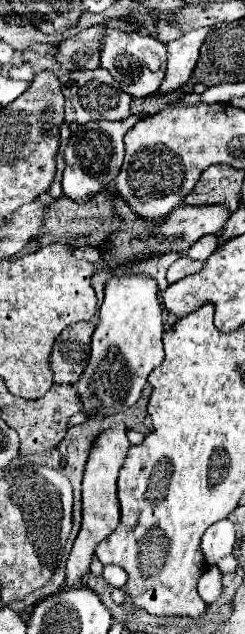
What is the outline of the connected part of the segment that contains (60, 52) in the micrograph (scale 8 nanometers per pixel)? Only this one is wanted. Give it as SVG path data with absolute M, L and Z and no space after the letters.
M119 19L107 25L93 25L55 45L57 63L67 71L95 69L99 65L99 39L105 27L121 27L123 31L137 31L137 27L131 27L131 23L121 23Z

